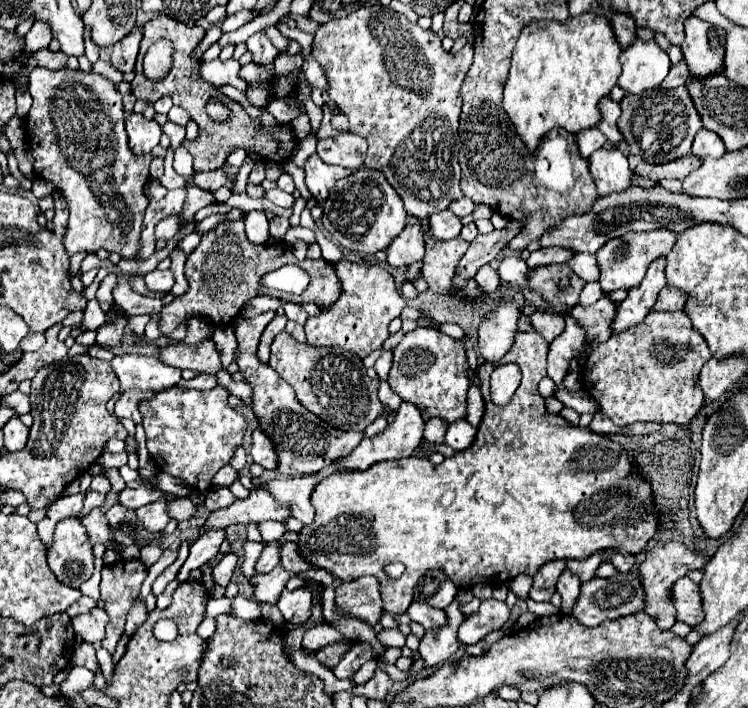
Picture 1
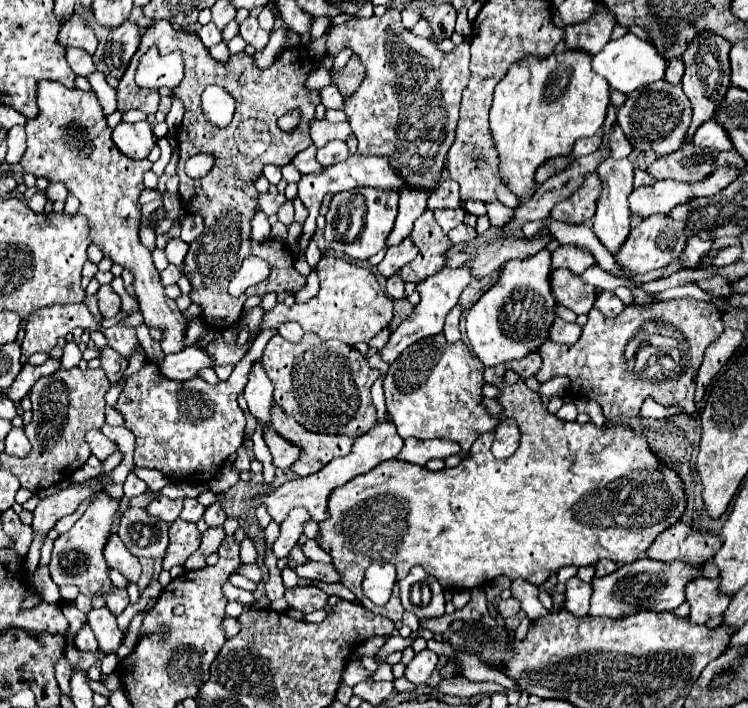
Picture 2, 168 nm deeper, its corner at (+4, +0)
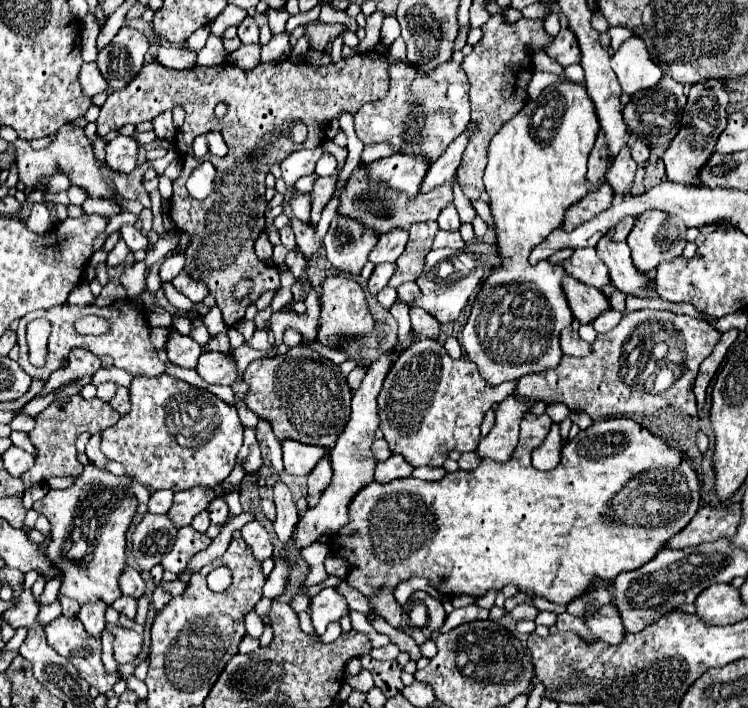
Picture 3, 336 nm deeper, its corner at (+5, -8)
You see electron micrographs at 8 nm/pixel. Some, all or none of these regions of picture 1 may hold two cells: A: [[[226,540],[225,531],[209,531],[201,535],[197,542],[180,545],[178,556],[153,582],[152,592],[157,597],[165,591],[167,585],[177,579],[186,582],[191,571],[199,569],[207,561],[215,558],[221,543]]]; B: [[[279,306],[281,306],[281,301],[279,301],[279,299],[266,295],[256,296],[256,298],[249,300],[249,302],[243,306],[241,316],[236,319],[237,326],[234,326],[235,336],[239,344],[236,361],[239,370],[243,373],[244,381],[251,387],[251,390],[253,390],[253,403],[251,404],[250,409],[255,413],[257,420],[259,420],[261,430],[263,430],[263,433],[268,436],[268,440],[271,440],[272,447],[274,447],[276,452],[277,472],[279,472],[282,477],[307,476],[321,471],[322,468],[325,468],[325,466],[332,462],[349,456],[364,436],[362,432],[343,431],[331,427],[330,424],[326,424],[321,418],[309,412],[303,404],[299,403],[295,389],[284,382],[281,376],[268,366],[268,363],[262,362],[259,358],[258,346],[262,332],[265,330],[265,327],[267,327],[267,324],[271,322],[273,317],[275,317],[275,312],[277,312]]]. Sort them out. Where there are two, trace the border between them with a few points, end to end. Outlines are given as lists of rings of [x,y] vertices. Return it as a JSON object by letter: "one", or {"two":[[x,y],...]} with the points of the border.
{"A":{"two":[[190,545],[188,554],[180,566],[176,578]]},"B":{"two":[[274,312],[272,310],[264,311],[255,317],[241,316]]}}

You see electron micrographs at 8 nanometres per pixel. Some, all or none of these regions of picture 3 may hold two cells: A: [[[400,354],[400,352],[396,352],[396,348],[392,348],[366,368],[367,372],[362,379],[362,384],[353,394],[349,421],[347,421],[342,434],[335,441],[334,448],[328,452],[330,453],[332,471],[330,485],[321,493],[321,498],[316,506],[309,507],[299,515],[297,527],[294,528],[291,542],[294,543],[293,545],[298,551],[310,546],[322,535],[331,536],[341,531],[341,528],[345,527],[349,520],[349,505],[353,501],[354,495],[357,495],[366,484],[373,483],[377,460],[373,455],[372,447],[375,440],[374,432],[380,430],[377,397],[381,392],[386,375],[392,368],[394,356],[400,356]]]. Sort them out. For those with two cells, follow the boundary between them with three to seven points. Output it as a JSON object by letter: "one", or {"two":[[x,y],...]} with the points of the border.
{"A":"one"}

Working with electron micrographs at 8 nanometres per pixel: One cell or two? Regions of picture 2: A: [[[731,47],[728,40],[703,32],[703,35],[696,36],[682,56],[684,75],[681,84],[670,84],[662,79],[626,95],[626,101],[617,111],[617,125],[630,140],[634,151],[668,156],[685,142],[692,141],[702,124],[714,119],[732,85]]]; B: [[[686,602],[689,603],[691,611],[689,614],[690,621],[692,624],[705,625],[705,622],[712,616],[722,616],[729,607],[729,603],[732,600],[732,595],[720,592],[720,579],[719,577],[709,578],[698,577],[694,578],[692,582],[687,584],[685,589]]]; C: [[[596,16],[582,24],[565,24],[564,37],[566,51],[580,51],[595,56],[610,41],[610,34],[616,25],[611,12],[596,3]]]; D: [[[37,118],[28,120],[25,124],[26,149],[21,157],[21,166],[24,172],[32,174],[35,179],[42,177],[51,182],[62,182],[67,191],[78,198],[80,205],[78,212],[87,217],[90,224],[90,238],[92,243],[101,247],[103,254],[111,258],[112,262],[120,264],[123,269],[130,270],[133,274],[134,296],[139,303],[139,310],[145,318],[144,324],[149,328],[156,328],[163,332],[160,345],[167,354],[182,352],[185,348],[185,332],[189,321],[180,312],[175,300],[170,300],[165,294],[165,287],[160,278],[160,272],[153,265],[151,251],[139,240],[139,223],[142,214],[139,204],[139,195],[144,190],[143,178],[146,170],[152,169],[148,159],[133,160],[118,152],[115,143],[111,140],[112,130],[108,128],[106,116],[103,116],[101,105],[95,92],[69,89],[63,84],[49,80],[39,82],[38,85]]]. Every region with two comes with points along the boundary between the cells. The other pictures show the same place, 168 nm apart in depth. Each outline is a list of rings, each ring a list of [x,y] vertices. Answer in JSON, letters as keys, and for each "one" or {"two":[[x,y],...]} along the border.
{"A":{"two":[[681,83],[691,110],[690,122],[683,137],[685,141]]},"B":"one","C":"one","D":"one"}

